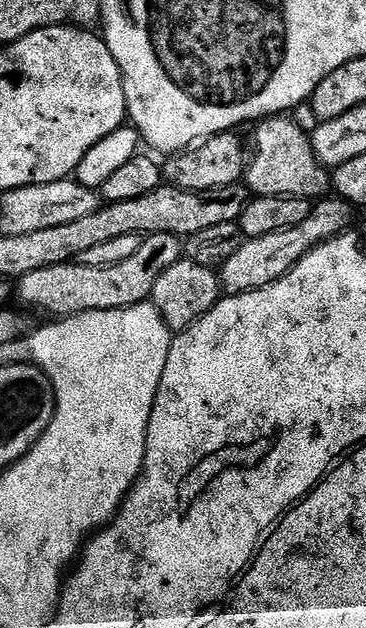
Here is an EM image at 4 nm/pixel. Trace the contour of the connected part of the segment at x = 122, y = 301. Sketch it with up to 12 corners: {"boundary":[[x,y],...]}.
{"boundary":[[172,233],[125,263],[41,267],[17,297],[55,319],[132,309],[184,260]]}

